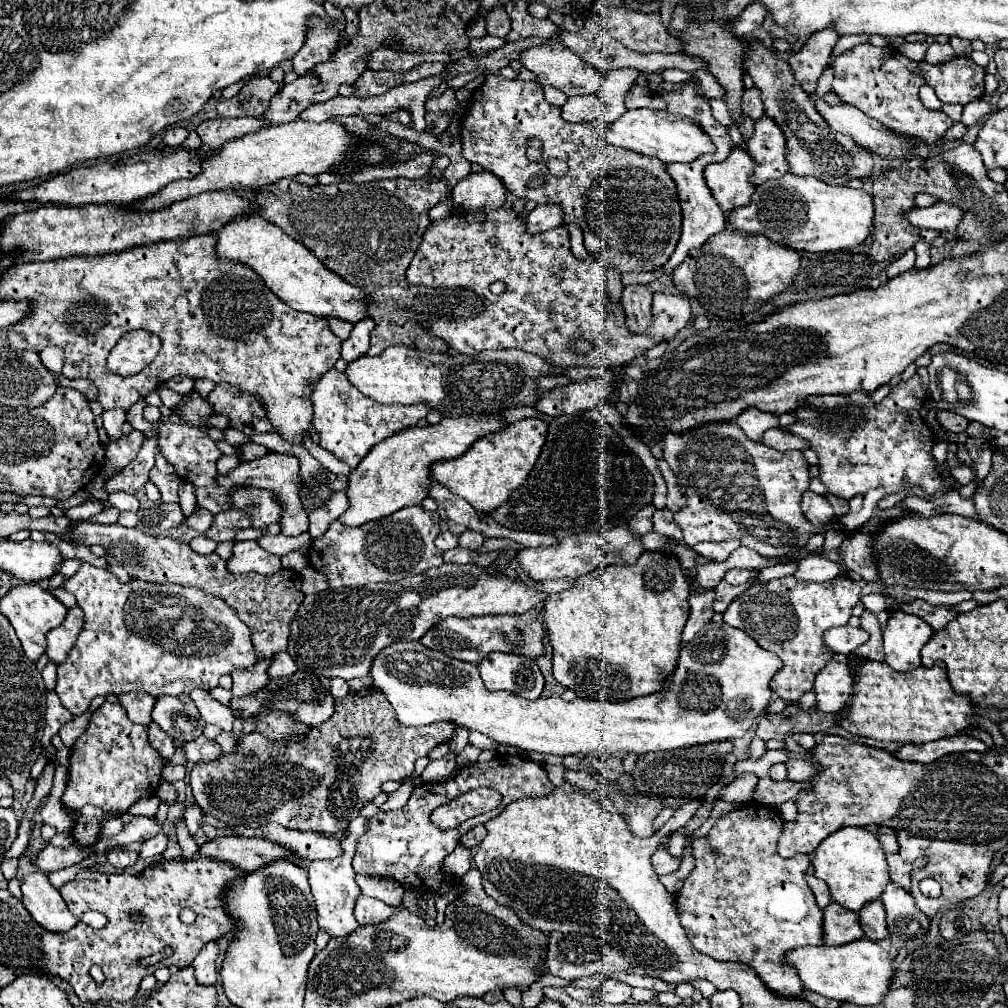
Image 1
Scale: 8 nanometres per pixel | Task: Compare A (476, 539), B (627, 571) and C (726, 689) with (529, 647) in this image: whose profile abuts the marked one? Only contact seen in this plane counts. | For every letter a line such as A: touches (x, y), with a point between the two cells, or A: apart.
A: apart
B: touches (544, 624)
C: touches (447, 654)

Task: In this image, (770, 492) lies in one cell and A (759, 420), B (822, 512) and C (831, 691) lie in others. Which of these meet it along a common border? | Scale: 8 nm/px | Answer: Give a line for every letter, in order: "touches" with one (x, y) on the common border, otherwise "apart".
A: touches (745, 433)
B: touches (805, 515)
C: apart

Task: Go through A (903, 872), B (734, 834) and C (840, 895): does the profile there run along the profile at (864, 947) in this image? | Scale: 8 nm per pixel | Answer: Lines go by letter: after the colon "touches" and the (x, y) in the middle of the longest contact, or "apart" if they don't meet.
A: apart
B: touches (794, 966)
C: apart

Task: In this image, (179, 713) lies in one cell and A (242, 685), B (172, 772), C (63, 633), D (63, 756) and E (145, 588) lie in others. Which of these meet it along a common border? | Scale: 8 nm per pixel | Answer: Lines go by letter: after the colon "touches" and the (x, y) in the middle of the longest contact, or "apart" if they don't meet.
A: apart
B: apart
C: apart
D: apart
E: touches (172, 695)

